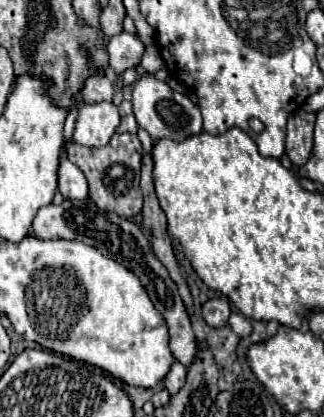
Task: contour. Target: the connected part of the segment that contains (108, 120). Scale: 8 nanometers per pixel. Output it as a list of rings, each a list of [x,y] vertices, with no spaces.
[[[113,102],[83,104],[77,116],[77,128],[75,128],[73,140],[83,146],[101,148],[115,134],[119,120],[121,120],[119,110]]]

